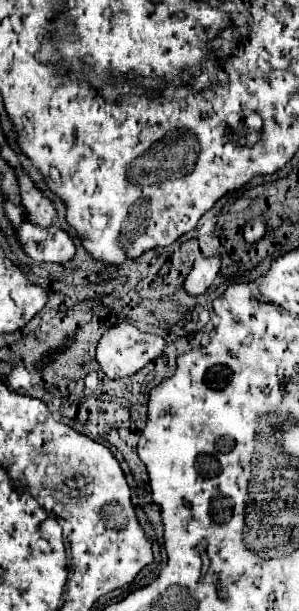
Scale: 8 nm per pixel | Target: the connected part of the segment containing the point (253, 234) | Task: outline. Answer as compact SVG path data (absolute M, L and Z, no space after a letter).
M252 220L252 222L248 222L246 226L244 226L244 240L248 242L248 244L254 244L254 242L258 242L262 236L264 236L264 232L266 232L266 224L264 224L264 220Z

